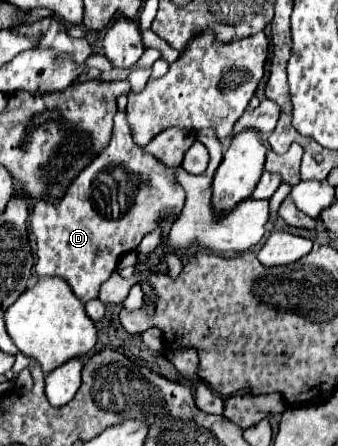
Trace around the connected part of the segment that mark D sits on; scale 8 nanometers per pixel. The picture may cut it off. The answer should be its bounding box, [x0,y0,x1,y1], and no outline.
[30,112,186,302]

